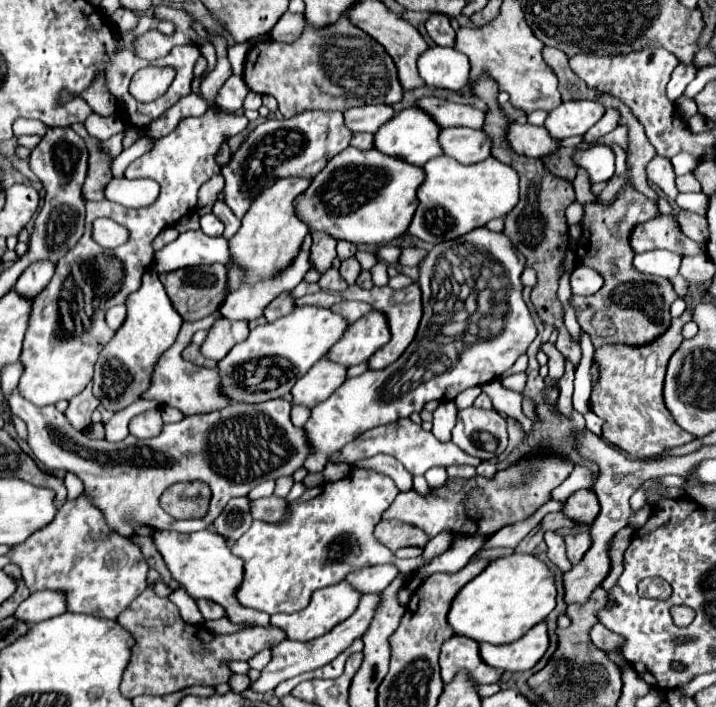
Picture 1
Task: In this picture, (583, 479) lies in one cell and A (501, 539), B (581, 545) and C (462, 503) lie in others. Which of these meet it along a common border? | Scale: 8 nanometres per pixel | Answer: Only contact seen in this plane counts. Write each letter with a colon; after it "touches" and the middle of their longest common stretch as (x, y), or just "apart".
A: touches (557, 500)
B: apart
C: touches (562, 481)

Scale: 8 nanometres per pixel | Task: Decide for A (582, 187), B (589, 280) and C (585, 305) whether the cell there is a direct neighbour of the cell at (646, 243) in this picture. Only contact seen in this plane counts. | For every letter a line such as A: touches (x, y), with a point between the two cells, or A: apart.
A: apart
B: apart
C: touches (632, 229)

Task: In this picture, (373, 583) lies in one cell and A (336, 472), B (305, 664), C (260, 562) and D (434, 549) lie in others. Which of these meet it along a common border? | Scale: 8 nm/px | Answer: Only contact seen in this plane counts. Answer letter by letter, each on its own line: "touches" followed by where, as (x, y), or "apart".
A: apart
B: touches (371, 593)
C: touches (374, 565)
D: apart

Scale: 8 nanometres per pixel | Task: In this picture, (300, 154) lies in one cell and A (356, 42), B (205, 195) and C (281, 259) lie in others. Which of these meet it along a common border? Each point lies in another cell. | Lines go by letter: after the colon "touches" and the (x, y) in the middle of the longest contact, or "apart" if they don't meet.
A: touches (291, 116)
B: touches (223, 182)
C: touches (270, 186)

